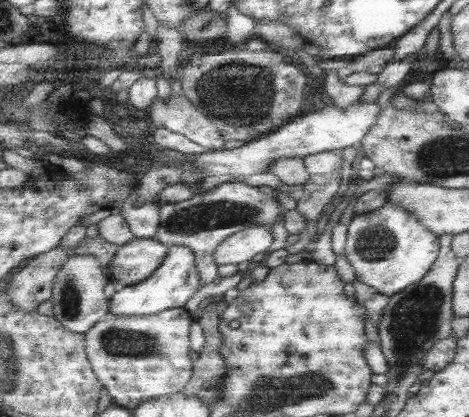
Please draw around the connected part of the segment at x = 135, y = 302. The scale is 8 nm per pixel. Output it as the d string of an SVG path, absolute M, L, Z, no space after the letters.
M172 246L165 263L152 277L140 284L119 286L111 299L111 313L123 316L149 316L183 307L201 286L201 276L198 273L197 257L194 252L186 246Z

